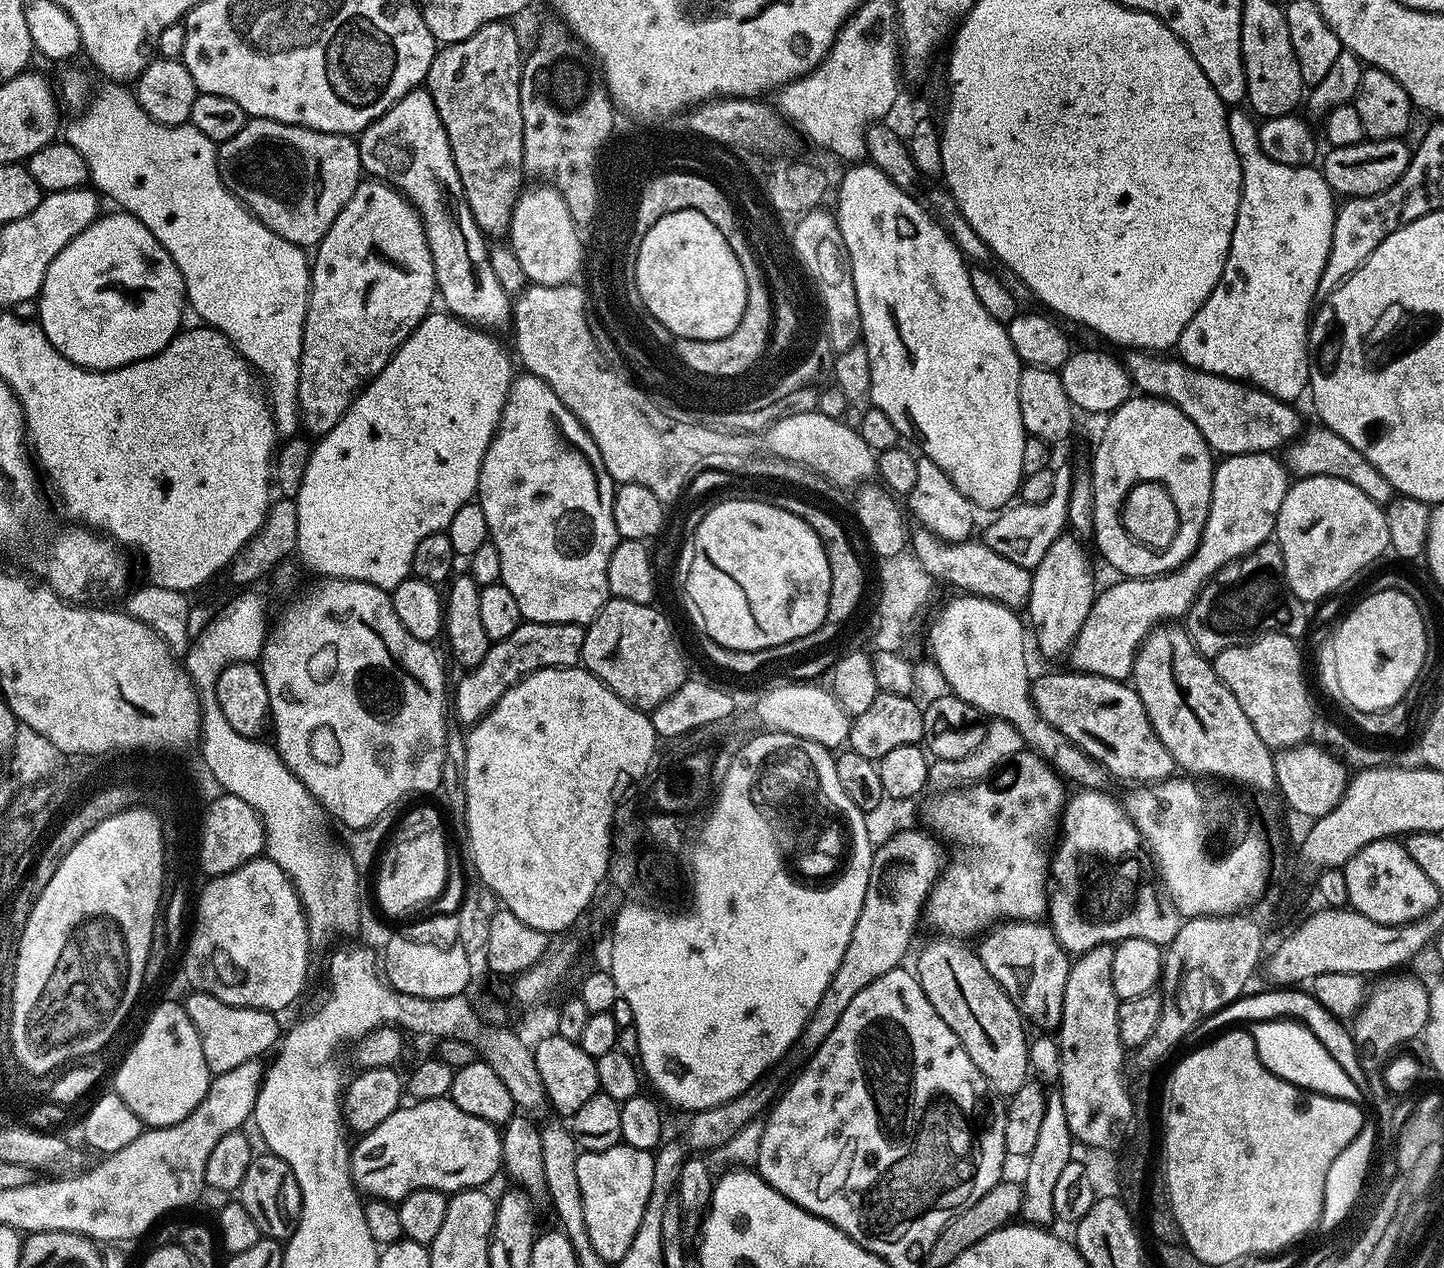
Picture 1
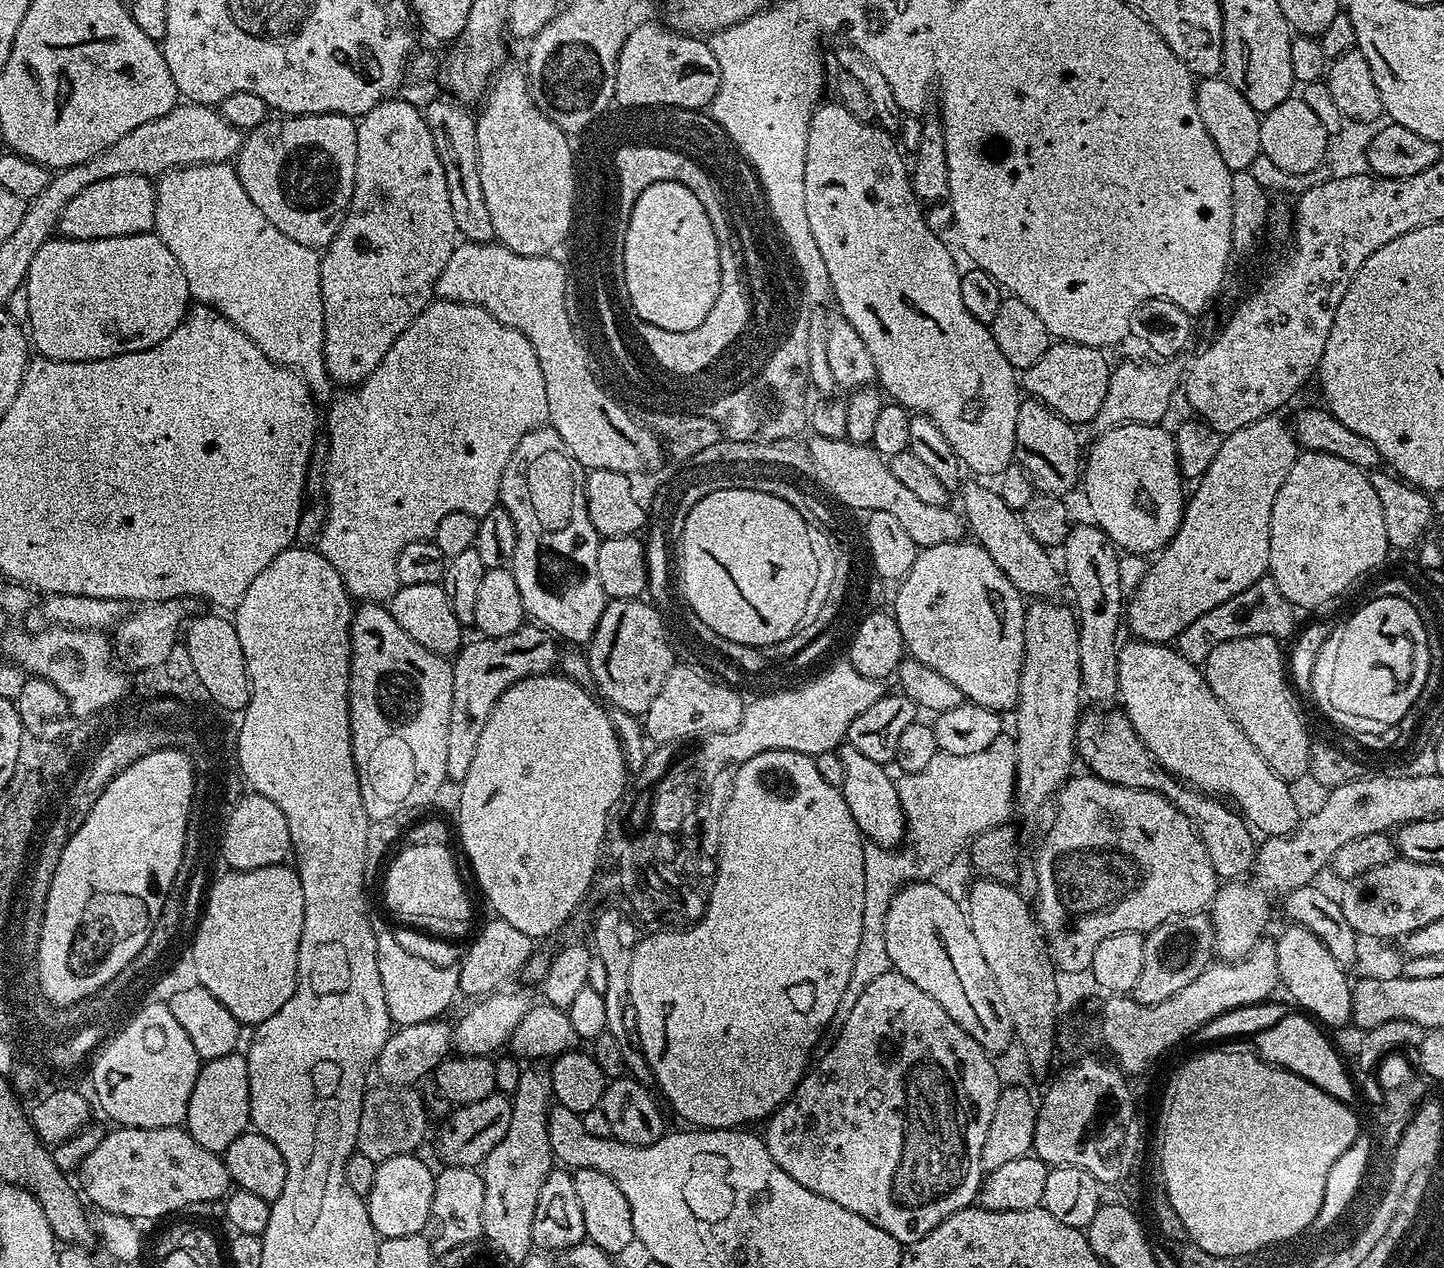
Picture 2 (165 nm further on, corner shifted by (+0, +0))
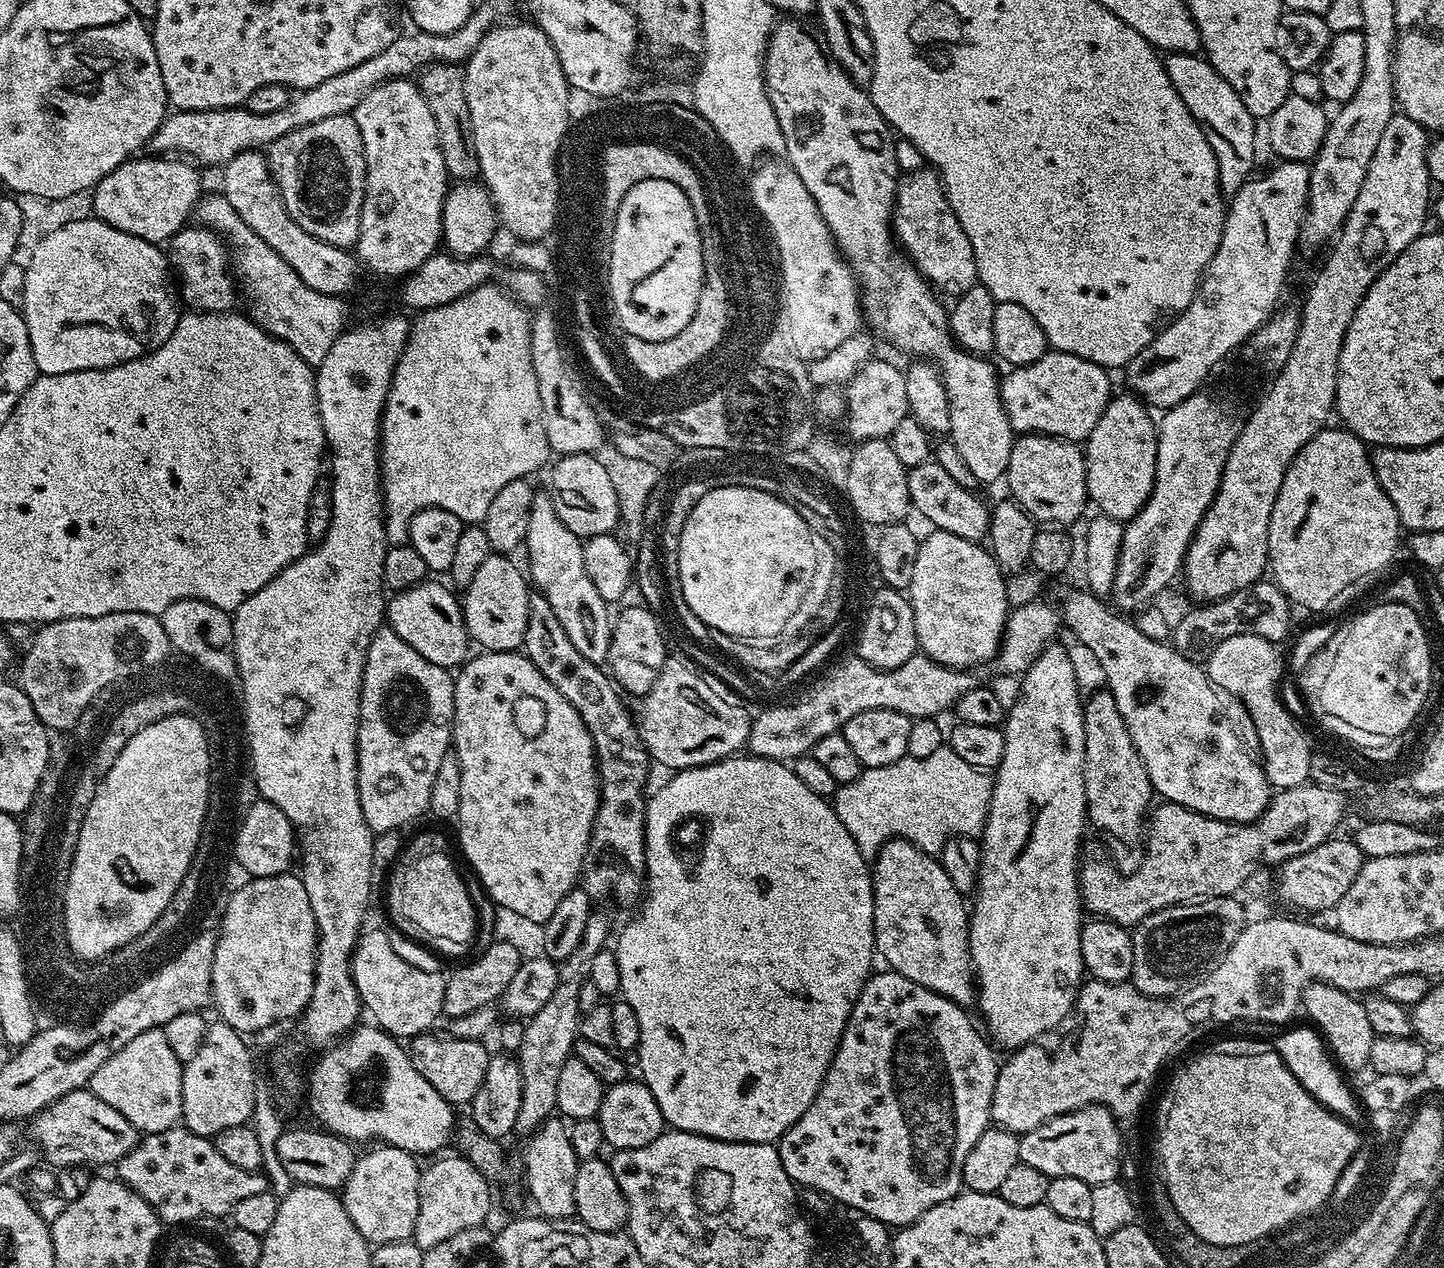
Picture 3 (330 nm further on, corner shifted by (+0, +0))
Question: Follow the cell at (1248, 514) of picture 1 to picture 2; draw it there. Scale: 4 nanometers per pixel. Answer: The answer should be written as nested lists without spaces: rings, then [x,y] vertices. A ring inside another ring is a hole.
[[[1279,415],[1263,416],[1236,432],[1221,439],[1214,462],[1199,477],[1196,489],[1191,489],[1184,506],[1184,517],[1176,536],[1149,563],[1142,582],[1130,594],[1126,604],[1126,624],[1132,627],[1131,635],[1152,644],[1168,644],[1179,637],[1180,631],[1194,618],[1222,606],[1234,594],[1242,594],[1254,582],[1265,579],[1270,562],[1270,514],[1290,466],[1298,455],[1298,441],[1293,429],[1280,421]]]

